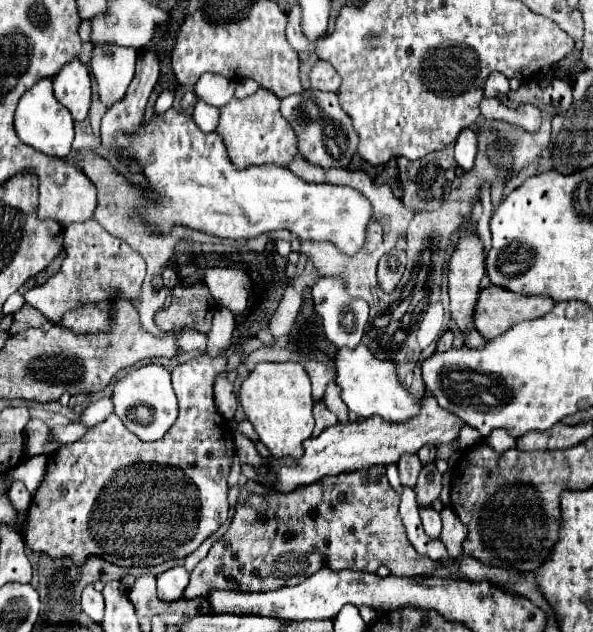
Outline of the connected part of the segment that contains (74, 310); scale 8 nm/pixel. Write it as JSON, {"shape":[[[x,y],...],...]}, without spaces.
{"shape":[[[94,218],[64,228],[66,258],[58,274],[46,284],[30,288],[24,300],[36,306],[48,320],[70,328],[76,334],[88,334],[108,328],[108,314],[114,298],[132,300],[140,294],[146,274],[146,262],[124,240],[108,234]]]}

